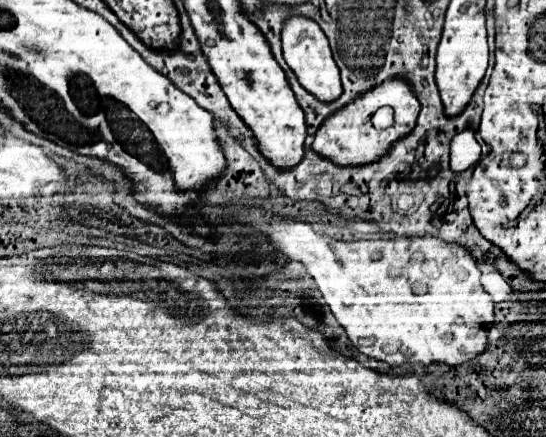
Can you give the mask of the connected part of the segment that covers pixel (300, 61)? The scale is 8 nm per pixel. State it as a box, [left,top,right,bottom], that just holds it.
[282,17,342,103]

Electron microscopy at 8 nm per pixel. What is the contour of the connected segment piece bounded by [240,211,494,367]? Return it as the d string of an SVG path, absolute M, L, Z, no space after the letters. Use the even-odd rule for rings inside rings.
M242 211L240 221L246 221L256 231L266 233L274 249L284 253L288 259L300 261L308 269L336 321L344 327L352 345L366 357L384 361L390 367L406 363L444 363L458 367L488 349L488 331L494 325L494 301L484 291L478 263L466 247L456 243L452 247L434 235L388 241L334 241L328 235L316 233L310 223L284 219L266 211Z

